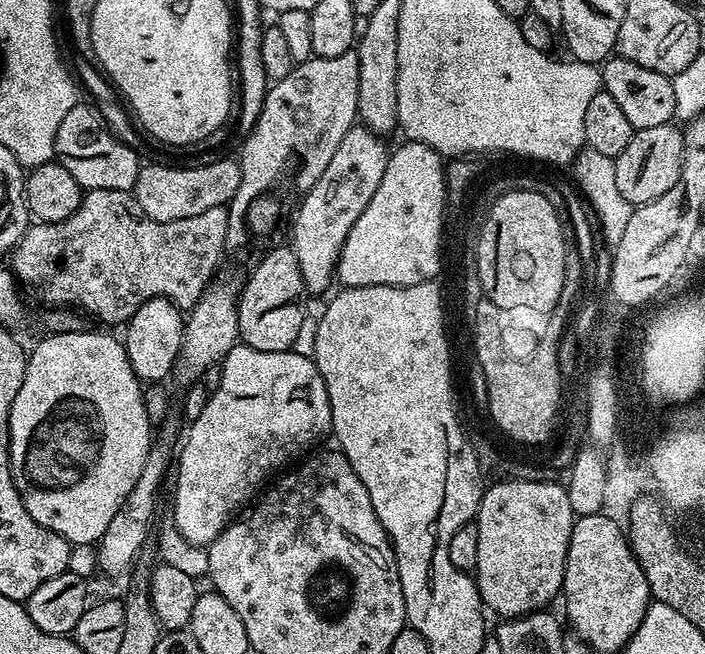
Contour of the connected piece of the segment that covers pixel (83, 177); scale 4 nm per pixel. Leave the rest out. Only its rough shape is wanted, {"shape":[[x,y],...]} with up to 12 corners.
{"shape":[[78,102],[54,142],[81,189],[132,192],[137,149]]}

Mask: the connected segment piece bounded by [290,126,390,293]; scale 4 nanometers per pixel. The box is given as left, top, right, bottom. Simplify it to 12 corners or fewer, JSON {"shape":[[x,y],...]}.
{"shape":[[353,126],[303,193],[290,247],[309,293],[334,284],[390,155]]}

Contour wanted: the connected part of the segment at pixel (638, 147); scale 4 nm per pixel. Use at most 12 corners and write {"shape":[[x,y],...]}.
{"shape":[[671,123],[635,129],[614,158],[632,205],[679,182],[684,133]]}

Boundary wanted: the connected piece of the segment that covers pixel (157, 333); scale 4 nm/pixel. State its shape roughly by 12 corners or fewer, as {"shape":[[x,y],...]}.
{"shape":[[159,296],[126,321],[122,343],[141,382],[173,375],[185,313]]}

